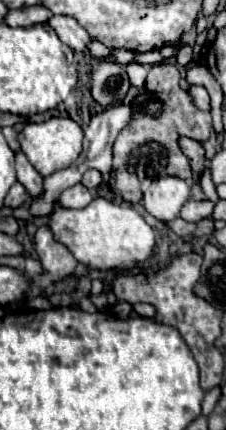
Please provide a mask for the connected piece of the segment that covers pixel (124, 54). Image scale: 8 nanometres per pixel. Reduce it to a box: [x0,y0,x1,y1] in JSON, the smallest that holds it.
[111,48,135,66]

